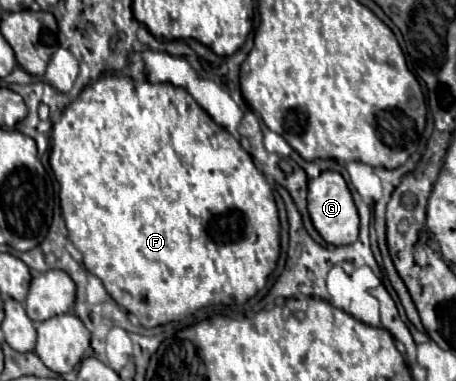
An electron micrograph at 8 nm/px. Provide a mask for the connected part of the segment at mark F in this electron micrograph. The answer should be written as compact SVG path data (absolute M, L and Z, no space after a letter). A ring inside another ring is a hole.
M103 76L97 82L89 84L79 94L79 98L67 106L61 118L53 124L51 140L53 146L49 163L61 188L61 212L69 230L69 240L83 254L83 266L87 268L87 272L97 276L109 296L125 312L137 316L141 326L153 328L167 322L177 322L211 304L245 304L267 284L267 278L275 270L279 258L279 216L273 190L267 178L255 168L253 158L241 148L239 140L217 126L185 88L177 88L173 84L137 82L135 90L135 82L131 78Z

